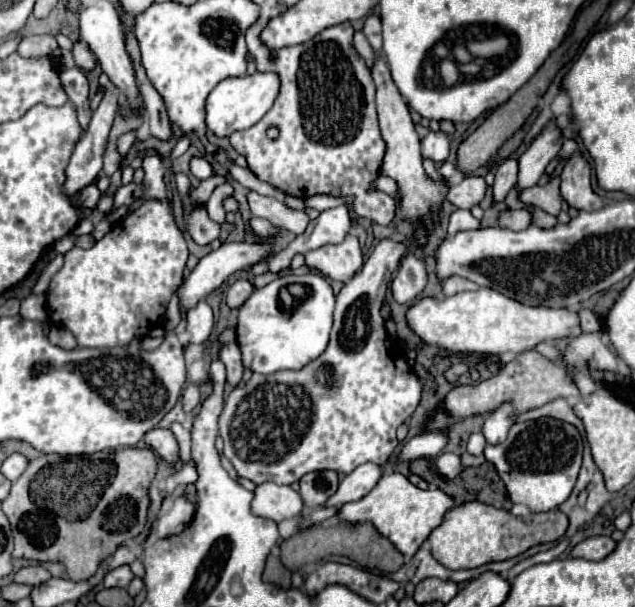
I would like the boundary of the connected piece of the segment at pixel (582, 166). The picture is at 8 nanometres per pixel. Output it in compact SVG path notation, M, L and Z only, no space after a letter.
M574 152L564 164L560 182L560 194L572 208L586 212L602 208L604 198L592 190L592 168L580 152Z

